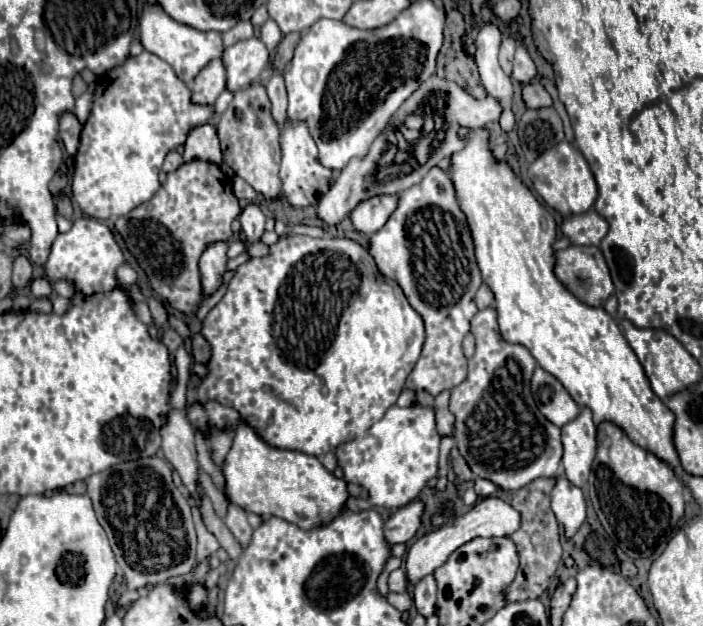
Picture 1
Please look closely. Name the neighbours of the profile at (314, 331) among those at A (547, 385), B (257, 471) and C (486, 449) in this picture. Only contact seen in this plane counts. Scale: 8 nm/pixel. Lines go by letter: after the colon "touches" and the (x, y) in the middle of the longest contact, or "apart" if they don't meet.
A: apart
B: touches (255, 428)
C: apart

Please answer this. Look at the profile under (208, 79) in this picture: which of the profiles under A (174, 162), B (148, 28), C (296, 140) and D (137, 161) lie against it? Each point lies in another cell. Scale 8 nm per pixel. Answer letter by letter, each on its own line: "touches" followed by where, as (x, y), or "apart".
A: apart
B: touches (203, 67)
C: apart
D: touches (196, 102)

